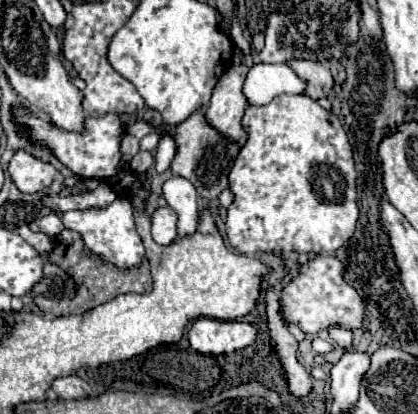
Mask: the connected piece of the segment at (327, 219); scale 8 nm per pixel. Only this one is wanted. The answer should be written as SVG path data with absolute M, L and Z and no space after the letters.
M281 94L277 96L271 104L265 106L249 106L243 116L243 124L249 130L247 144L241 148L231 172L229 172L229 188L235 194L233 204L227 210L227 238L229 244L239 250L241 254L257 254L257 252L335 252L341 248L349 236L353 236L353 228L359 218L357 210L357 192L355 192L355 162L353 162L353 150L349 148L349 138L341 126L341 122L327 110L319 106L317 100L311 100L305 94L291 96L291 94Z

